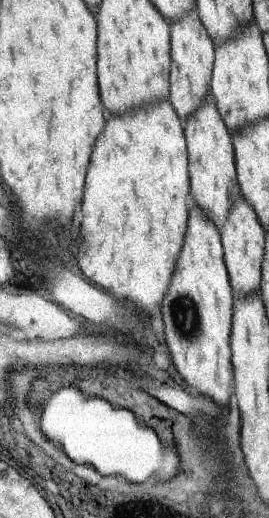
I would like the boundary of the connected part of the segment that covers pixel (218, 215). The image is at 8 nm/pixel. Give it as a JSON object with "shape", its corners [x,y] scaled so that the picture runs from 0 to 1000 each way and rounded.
{"shape":[[[784,185],[755,193],[755,205],[732,208],[717,224],[695,224],[684,245],[695,247],[695,293],[706,305],[710,386],[755,403],[822,452],[855,407],[881,392],[888,363],[881,363],[874,328],[866,328],[866,286],[851,274],[851,255]]]}

